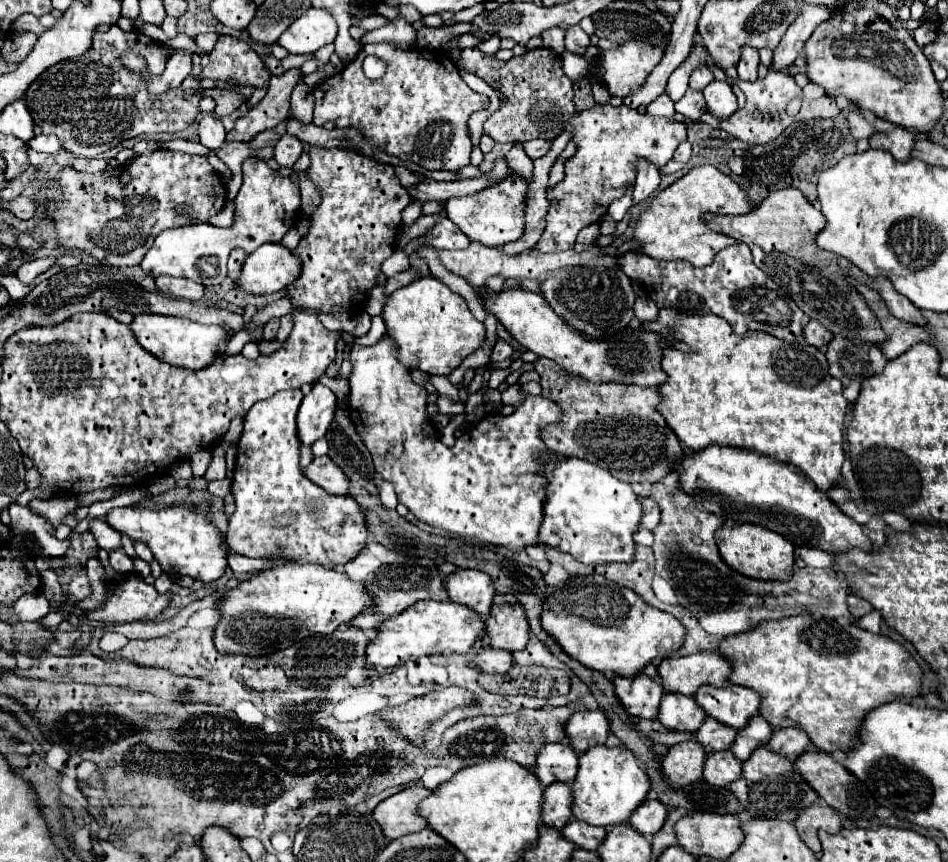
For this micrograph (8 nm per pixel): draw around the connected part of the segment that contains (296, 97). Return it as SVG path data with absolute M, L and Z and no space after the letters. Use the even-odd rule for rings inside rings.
M297 84L291 94L293 104L293 116L301 120L303 124L313 122L313 94L305 84Z

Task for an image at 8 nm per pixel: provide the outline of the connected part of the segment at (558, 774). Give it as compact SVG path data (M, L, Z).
M545 744L537 756L535 774L543 786L557 782L573 782L579 768L579 756L571 746L565 744Z

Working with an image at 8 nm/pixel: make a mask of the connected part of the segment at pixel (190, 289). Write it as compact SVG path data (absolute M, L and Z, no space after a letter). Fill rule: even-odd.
M159 276L157 280L157 288L173 298L183 298L189 302L199 302L203 298L203 286L187 280L187 278L173 278L173 276Z

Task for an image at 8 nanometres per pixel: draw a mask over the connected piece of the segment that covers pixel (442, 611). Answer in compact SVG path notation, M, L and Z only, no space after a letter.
M419 602L407 608L407 612L387 618L379 626L379 636L367 646L367 664L375 668L393 668L405 664L407 660L417 660L431 654L467 654L483 634L485 622L471 608L455 602Z

